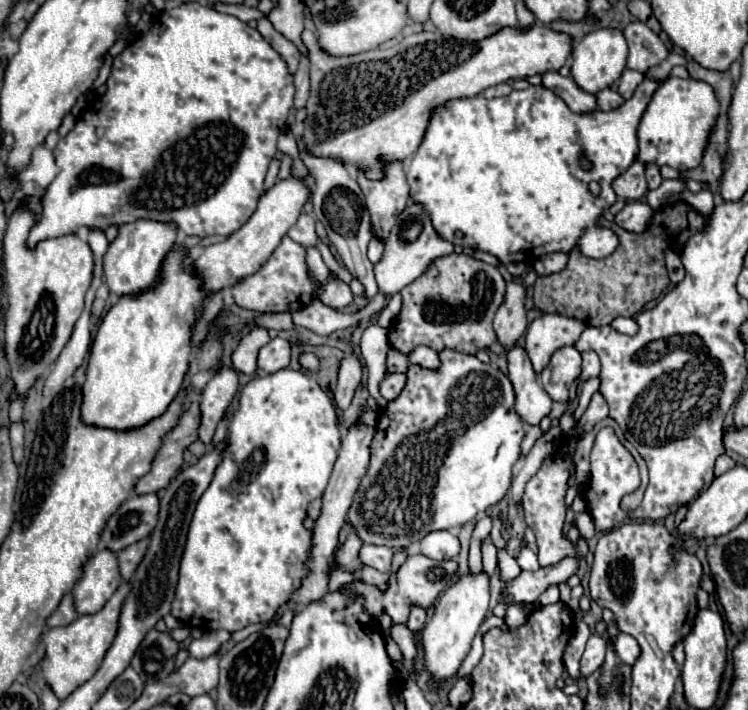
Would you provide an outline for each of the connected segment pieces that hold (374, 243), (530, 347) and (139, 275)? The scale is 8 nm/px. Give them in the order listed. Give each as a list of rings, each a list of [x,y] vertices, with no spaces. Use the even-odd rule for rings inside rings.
[[[374,237],[374,239],[370,241],[370,245],[368,245],[368,259],[370,259],[372,263],[376,263],[376,261],[380,261],[382,253],[384,253],[384,243]]]
[[[542,313],[536,317],[526,331],[526,351],[530,355],[534,371],[540,373],[556,349],[574,345],[584,327],[586,325],[582,321],[558,313]]]
[[[148,219],[120,225],[118,237],[108,245],[108,251],[104,255],[104,277],[108,289],[116,295],[126,295],[126,293],[140,293],[158,283],[162,259],[176,245],[176,231],[178,229],[172,223],[148,221]]]

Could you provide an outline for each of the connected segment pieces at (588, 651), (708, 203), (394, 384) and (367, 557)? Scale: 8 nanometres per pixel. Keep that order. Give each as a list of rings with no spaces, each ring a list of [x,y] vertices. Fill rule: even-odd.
[[[598,623],[596,625],[596,633],[588,639],[588,645],[586,645],[586,649],[582,653],[582,659],[580,659],[580,681],[570,679],[570,683],[584,685],[586,677],[602,667],[604,655],[606,655],[606,639],[604,639],[606,629],[608,629],[606,623]]]
[[[684,189],[680,193],[684,197],[684,201],[688,205],[692,205],[696,211],[704,213],[704,215],[710,215],[712,209],[714,209],[714,201],[712,201],[712,193],[710,191],[698,191],[698,193],[692,193],[688,189]]]
[[[392,373],[392,375],[386,375],[380,383],[380,395],[388,401],[394,401],[400,391],[404,389],[406,385],[406,375],[404,373]]]
[[[362,545],[362,549],[360,549],[362,563],[370,565],[378,571],[384,571],[384,573],[390,573],[392,557],[394,557],[394,551],[384,545]]]

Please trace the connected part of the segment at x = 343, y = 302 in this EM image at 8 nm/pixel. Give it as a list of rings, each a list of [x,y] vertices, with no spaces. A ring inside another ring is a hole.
[[[340,279],[330,281],[328,283],[328,298],[321,298],[321,302],[332,307],[332,309],[344,309],[352,301],[354,301],[354,295],[352,295],[350,287]]]

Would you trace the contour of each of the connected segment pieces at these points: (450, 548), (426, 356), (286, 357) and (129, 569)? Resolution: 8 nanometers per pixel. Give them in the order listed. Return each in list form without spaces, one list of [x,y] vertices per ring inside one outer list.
[[[432,531],[420,541],[420,551],[436,561],[454,559],[460,551],[460,541],[452,531]]]
[[[418,345],[410,353],[410,363],[416,363],[416,365],[428,367],[428,369],[434,369],[434,367],[438,367],[438,355],[436,355],[436,351],[428,349],[426,345]]]
[[[274,337],[258,351],[258,369],[264,373],[276,373],[290,363],[290,343],[284,337]]]
[[[144,537],[144,541],[136,541],[136,545],[128,545],[128,549],[122,549],[118,553],[118,565],[120,565],[120,573],[122,573],[124,581],[130,581],[136,567],[140,565],[148,545],[150,545],[150,537]]]

